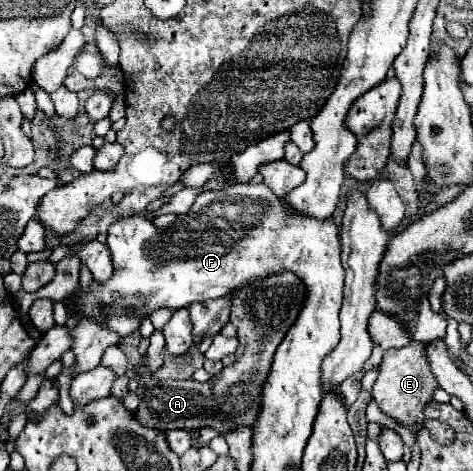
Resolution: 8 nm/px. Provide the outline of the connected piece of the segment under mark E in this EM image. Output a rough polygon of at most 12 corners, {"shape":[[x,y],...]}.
{"shape":[[426,346],[384,354],[372,398],[398,424],[428,428],[448,444],[450,426],[424,416],[438,388]]}

